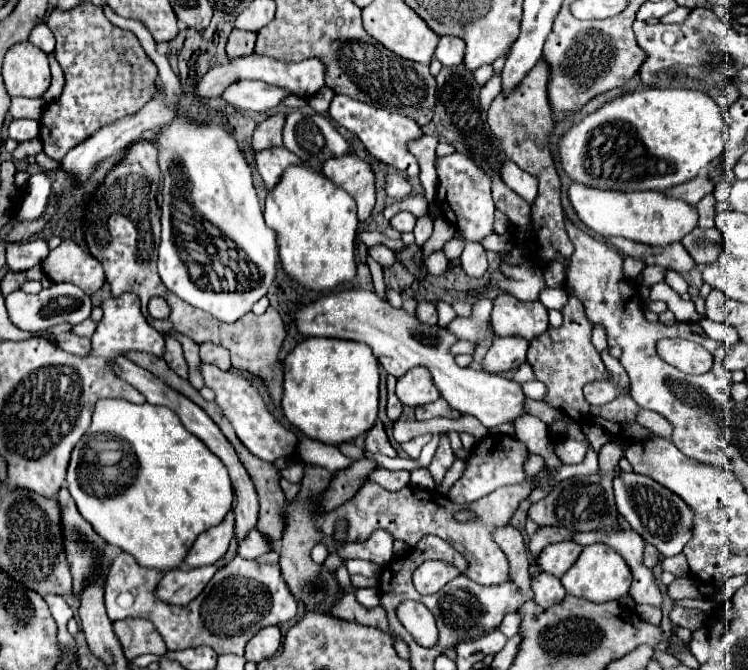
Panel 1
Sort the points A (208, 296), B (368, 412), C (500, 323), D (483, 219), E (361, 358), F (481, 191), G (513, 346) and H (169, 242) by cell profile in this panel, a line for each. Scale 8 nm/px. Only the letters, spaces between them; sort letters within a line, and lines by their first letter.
A H
B E
C
D F
G

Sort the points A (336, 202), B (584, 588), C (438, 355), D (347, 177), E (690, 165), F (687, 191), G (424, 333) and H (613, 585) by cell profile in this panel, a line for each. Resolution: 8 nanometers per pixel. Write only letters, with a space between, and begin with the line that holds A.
A
B H
C G
D
E
F

